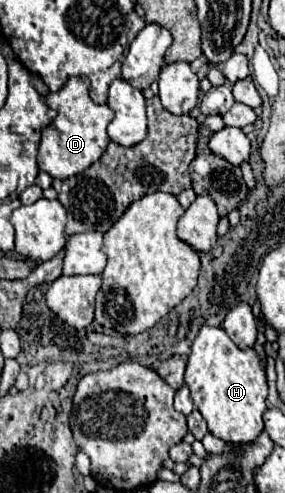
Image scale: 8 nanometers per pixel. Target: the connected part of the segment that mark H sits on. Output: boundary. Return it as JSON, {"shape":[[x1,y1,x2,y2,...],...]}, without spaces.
{"shape":[[204,325,192,345,192,353,186,363,186,385,190,387,190,395,194,405,202,413,208,423,208,431,236,445,252,443,264,429,262,415,266,411,266,373,260,367,258,355,254,349,238,349,234,341,224,333,222,327]]}

